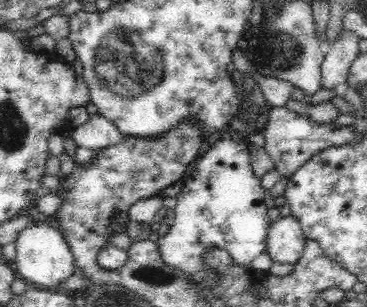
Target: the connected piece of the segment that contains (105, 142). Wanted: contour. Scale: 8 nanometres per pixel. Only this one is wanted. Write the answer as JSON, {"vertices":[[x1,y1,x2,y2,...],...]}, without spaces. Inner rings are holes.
{"vertices":[[98,113,91,114,83,125,73,128,73,141,78,147,105,149,118,145,122,139,117,126]]}

